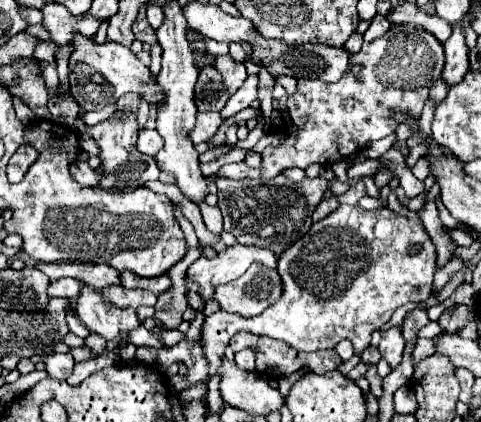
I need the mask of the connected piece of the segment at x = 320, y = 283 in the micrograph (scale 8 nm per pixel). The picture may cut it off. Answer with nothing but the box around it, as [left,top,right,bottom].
[200,205,436,377]

